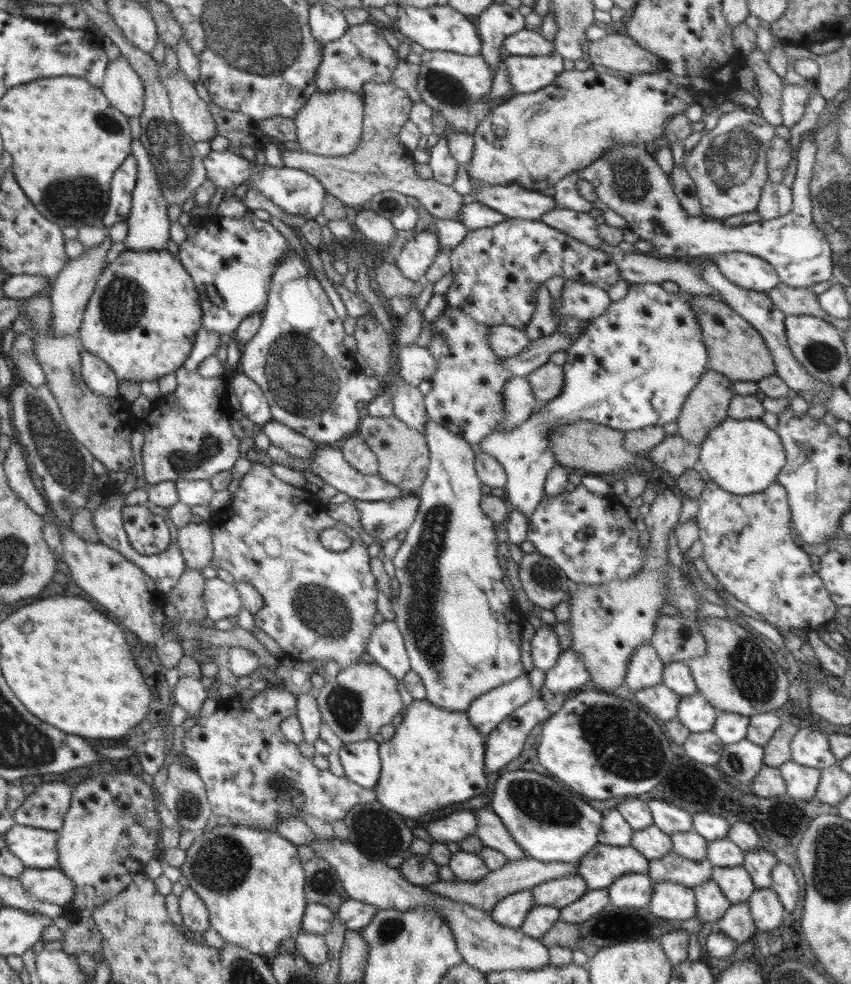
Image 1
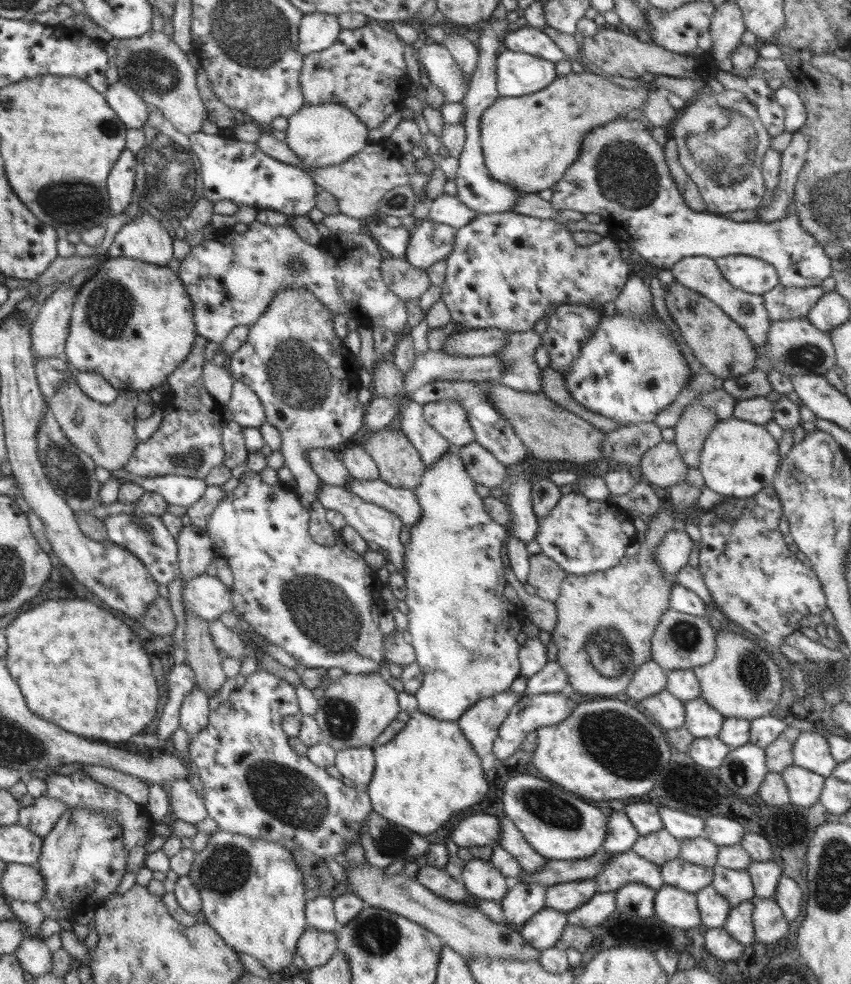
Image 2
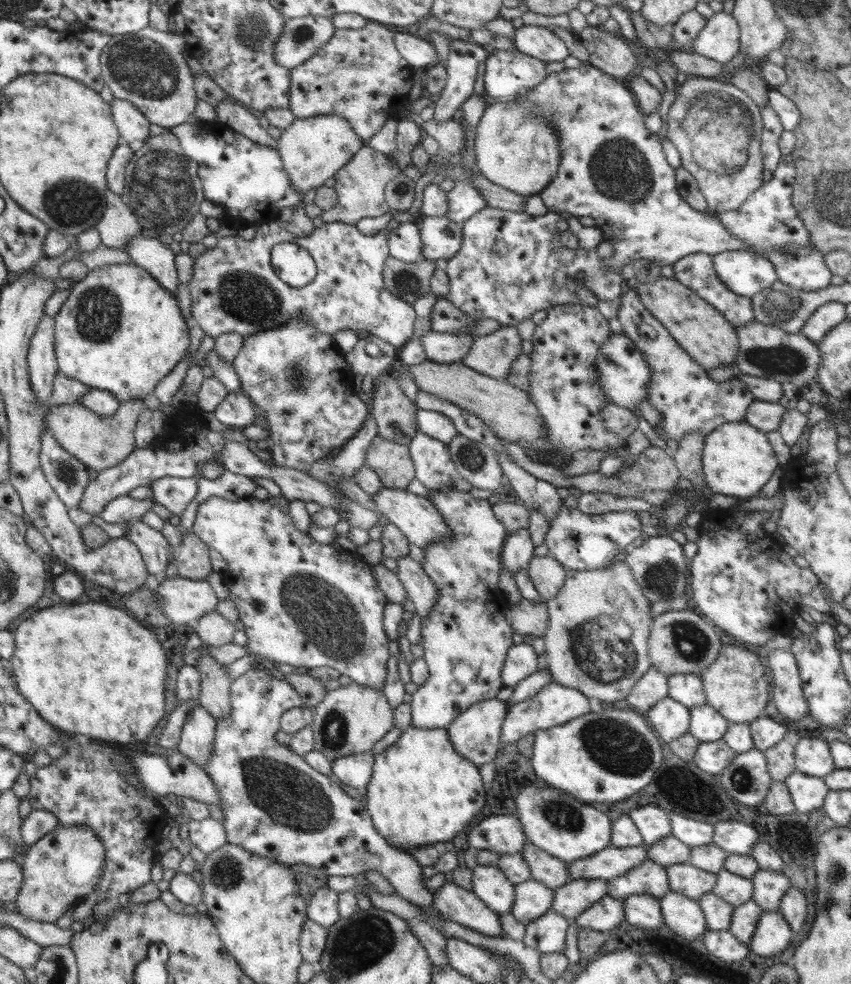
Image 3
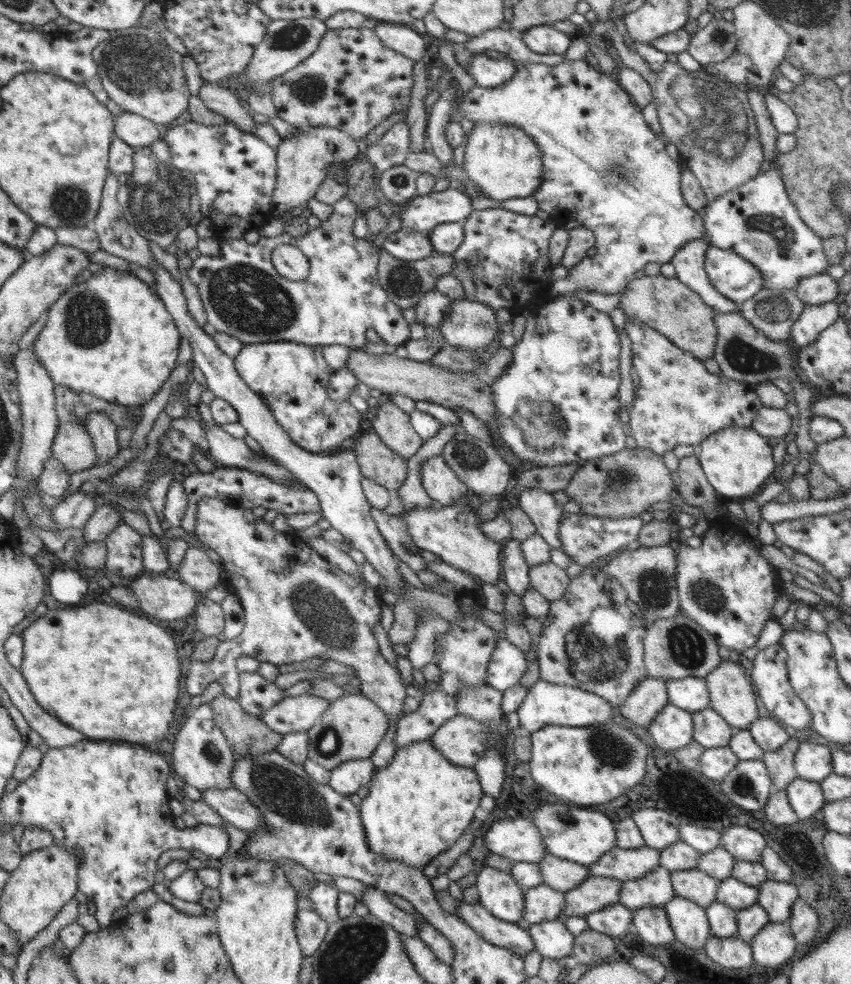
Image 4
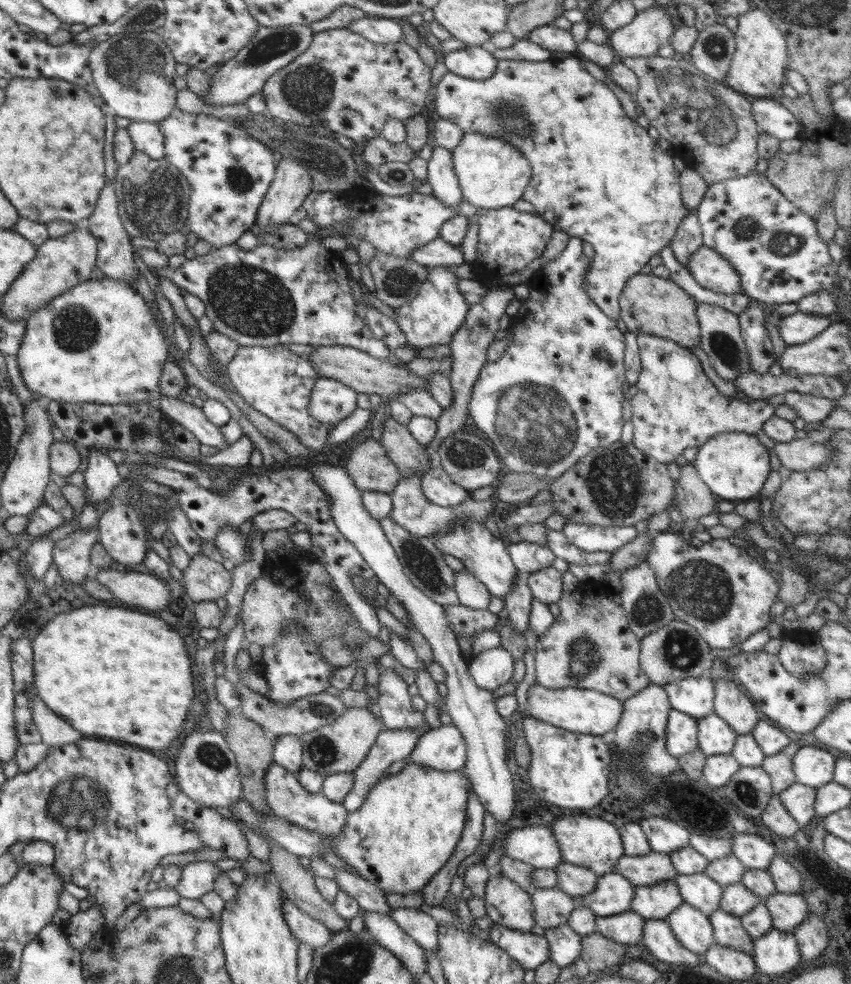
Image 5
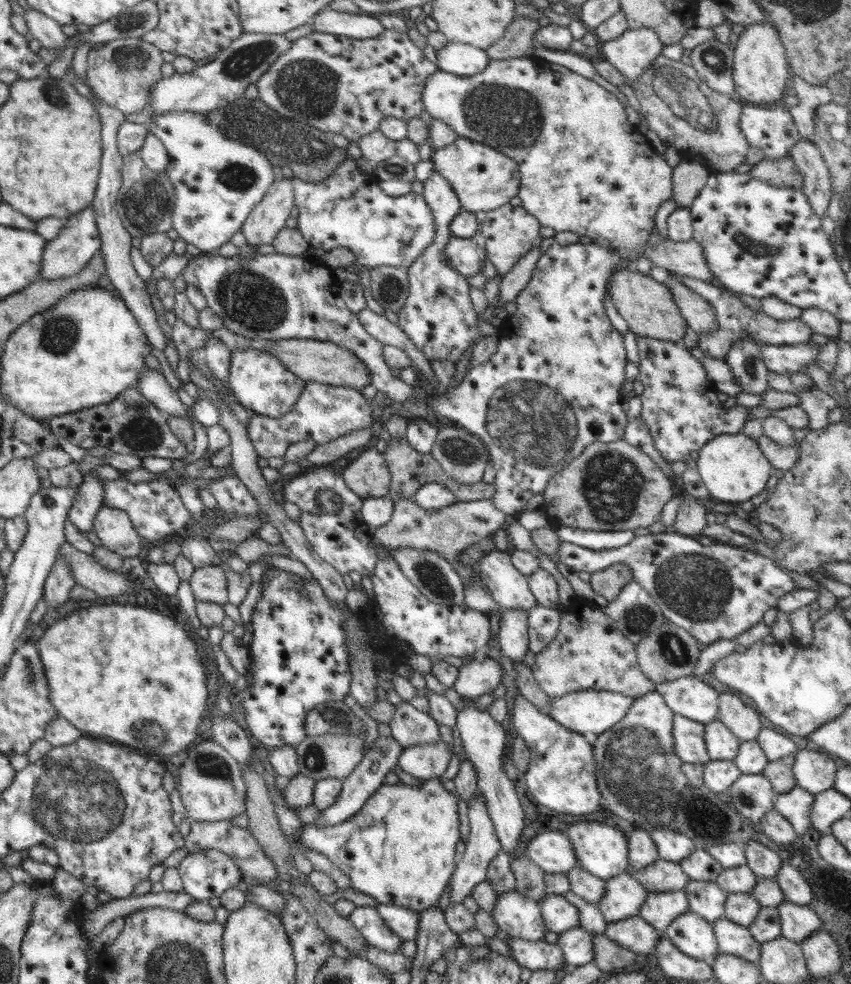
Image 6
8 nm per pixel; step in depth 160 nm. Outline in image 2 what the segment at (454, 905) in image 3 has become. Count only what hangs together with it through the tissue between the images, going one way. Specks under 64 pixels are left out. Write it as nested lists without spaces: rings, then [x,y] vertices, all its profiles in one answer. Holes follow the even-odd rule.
[[[427,864],[418,869],[415,880],[441,898],[476,907],[473,903],[474,896],[468,893],[464,884],[451,878],[445,869]]]

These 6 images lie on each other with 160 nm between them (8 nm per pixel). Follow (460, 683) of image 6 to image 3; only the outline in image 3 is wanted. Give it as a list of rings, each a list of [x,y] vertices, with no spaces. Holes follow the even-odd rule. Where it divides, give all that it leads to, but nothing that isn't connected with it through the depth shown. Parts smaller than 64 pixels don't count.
[[[514,644],[508,649],[501,677],[504,687],[514,688],[521,680],[537,671],[538,655],[532,645]]]

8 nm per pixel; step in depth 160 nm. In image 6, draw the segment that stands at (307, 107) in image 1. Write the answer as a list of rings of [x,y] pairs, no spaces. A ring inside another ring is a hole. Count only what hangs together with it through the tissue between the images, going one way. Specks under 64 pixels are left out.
[[[278,174],[262,200],[252,209],[242,225],[241,232],[249,245],[271,244],[294,208],[294,178]]]

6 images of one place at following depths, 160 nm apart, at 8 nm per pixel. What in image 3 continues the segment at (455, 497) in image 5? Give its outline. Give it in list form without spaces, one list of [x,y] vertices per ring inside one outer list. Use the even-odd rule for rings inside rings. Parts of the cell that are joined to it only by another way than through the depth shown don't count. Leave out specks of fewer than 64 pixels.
[[[419,428],[414,438],[407,446],[409,448],[410,458],[415,468],[415,476],[429,491],[447,491],[455,488],[462,492],[469,492],[473,486],[464,479],[457,471],[452,463],[449,448],[447,444],[436,440],[422,432]]]

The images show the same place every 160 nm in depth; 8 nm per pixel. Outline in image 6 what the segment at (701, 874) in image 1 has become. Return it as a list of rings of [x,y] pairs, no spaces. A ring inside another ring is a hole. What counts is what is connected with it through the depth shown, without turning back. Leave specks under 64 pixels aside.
[[[690,879],[684,892],[689,902],[689,910],[710,924],[725,916],[724,901],[727,893],[715,882],[696,882]]]

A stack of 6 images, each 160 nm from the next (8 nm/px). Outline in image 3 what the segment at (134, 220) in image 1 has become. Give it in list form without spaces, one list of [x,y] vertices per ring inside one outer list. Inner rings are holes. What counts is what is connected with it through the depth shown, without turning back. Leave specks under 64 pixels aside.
[[[142,234],[132,237],[125,246],[125,251],[135,265],[146,269],[176,299],[180,281],[174,267],[175,255],[169,245],[158,238]]]

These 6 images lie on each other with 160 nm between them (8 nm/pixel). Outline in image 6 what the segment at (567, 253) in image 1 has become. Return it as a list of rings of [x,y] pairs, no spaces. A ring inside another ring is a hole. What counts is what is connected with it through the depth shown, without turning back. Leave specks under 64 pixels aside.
[[[510,203],[486,211],[481,215],[479,223],[480,241],[487,252],[487,258],[495,266],[496,272],[504,276],[510,272],[510,269],[530,252],[531,248],[536,248],[542,242],[540,235],[541,224],[537,218],[534,218],[527,210],[519,206],[512,206]]]

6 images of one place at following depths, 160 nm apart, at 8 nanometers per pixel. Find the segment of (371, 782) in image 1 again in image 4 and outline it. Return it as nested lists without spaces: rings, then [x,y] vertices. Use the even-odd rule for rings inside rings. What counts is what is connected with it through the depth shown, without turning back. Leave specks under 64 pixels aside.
[[[369,758],[341,762],[330,771],[329,785],[342,796],[355,795],[360,790],[360,786],[368,786],[371,782],[374,769],[375,767]]]

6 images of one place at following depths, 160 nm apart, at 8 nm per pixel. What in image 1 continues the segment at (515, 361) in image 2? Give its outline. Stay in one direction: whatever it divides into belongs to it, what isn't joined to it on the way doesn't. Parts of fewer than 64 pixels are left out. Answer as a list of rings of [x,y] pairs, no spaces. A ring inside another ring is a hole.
[[[541,284],[536,291],[536,308],[530,323],[525,326],[524,332],[530,342],[538,338],[546,338],[556,331],[557,321],[552,316],[550,293],[545,284]],[[547,362],[527,376],[530,390],[537,401],[548,403],[556,398],[564,387],[564,370],[553,362]]]

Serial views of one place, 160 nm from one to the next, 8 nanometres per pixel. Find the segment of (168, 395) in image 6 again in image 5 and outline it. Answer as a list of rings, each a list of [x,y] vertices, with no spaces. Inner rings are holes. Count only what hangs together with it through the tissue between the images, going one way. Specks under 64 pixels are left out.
[[[160,394],[157,406],[164,414],[166,420],[181,424],[186,430],[194,433],[201,445],[212,446],[219,450],[228,448],[230,444],[224,438],[219,426],[212,424],[201,408],[193,404],[186,404],[180,397],[168,397]]]

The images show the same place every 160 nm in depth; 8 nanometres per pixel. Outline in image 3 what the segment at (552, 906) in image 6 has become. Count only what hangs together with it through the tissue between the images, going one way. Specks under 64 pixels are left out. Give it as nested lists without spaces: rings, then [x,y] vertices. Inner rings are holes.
[[[530,879],[515,885],[511,913],[518,922],[527,925],[552,910],[554,892],[543,883]]]

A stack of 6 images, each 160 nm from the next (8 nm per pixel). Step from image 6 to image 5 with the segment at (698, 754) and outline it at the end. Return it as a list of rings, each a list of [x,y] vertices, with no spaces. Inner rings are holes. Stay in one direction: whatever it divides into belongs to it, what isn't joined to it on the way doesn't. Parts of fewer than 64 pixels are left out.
[[[671,709],[666,727],[666,750],[675,757],[698,749],[697,719],[683,712]]]

